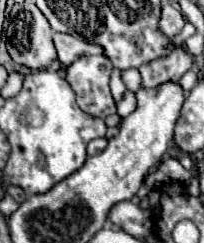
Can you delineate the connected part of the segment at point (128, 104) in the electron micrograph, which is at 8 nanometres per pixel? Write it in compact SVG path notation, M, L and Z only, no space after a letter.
M125 92L123 100L117 104L117 114L121 118L127 118L133 110L135 110L135 96L133 96L133 92Z

